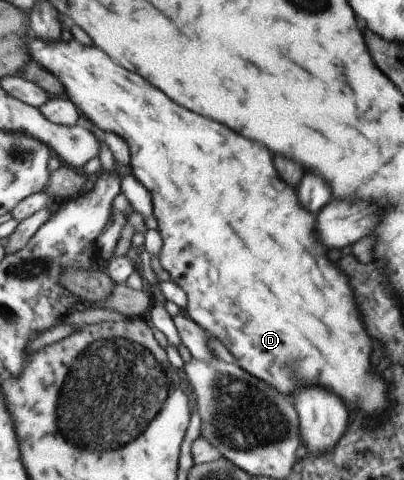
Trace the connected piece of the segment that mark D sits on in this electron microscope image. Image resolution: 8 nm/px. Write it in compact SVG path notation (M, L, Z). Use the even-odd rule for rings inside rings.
M29 37L27 39L27 47L29 47L29 55L40 63L59 81L63 81L65 89L67 89L66 97L68 97L81 111L83 118L92 122L99 131L111 131L121 135L133 153L133 175L134 178L149 191L152 201L152 212L156 219L156 229L161 235L161 249L157 256L156 264L169 273L170 281L176 283L186 293L185 313L191 318L207 335L212 335L219 343L231 353L242 370L252 374L253 377L269 381L271 385L277 385L277 389L281 389L281 393L289 393L289 389L293 385L299 383L319 383L325 385L325 389L333 389L333 393L341 393L341 397L345 397L345 403L349 405L349 409L361 409L365 415L367 413L379 413L381 407L385 405L385 385L381 383L381 379L377 375L369 373L369 351L371 351L371 341L365 335L361 321L359 321L359 313L355 309L355 303L351 299L351 291L349 285L343 277L343 273L339 273L333 263L327 261L325 257L325 249L315 241L313 237L313 215L307 213L305 209L301 209L295 201L295 191L291 187L287 187L275 173L273 165L271 165L271 155L267 153L267 149L255 141L243 139L239 135L235 135L231 129L223 127L217 121L211 121L207 117L195 115L191 111L187 111L185 107L179 107L177 103L173 103L171 99L167 99L159 89L151 87L147 81L143 81L139 75L129 73L125 67L117 65L105 51L97 49L97 47L87 47L81 45L79 41L43 41L37 37Z

